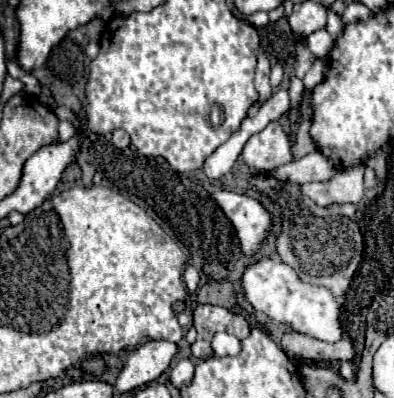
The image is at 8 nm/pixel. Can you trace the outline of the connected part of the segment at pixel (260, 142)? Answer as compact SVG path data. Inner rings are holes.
M278 121L268 123L264 131L248 139L248 143L242 149L242 159L256 171L268 171L290 163L294 157L288 133Z

